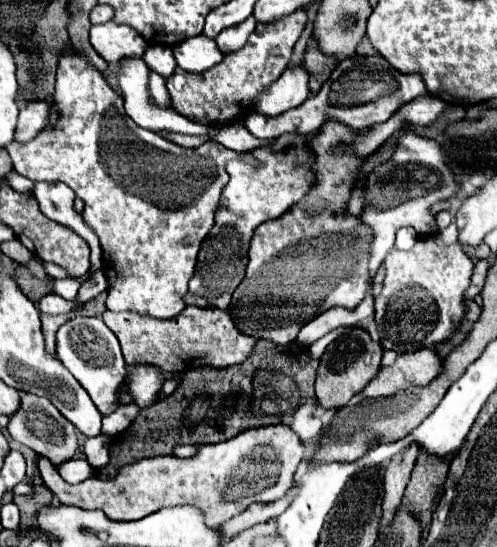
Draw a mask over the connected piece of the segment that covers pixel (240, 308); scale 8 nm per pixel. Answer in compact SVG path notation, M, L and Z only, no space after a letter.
M327 119L319 131L321 133L313 139L313 151L317 155L317 163L313 165L315 185L285 215L281 215L279 219L265 221L255 229L255 235L249 247L247 273L233 293L231 311L229 311L241 333L253 335L257 339L271 339L273 343L279 343L279 345L295 341L299 329L305 323L309 323L311 319L315 319L317 315L321 315L323 311L331 307L355 309L363 301L367 293L367 285L369 285L367 263L369 263L369 249L373 243L373 233L369 227L365 227L365 223L359 217L347 211L349 193L353 191L357 183L361 163L365 159L357 155L347 155L347 153L343 155L333 153L335 145L353 145L357 135L367 129L359 131L335 119Z

